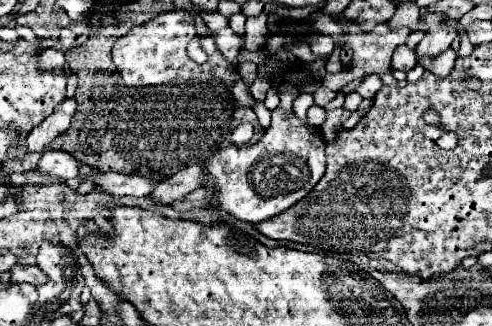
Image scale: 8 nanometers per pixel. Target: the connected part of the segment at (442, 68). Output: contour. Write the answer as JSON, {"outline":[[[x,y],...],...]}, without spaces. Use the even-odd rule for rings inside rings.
{"outline":[[[448,49],[448,51],[442,53],[438,59],[434,59],[434,61],[424,61],[424,59],[422,59],[420,63],[422,63],[422,67],[426,67],[428,71],[432,71],[434,75],[446,77],[446,75],[452,73],[454,61],[456,61],[456,53],[454,53],[452,49]]]}

